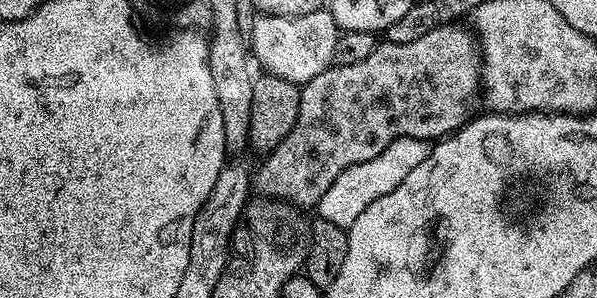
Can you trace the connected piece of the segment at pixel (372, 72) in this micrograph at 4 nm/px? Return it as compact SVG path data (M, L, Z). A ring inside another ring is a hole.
M456 22L444 23L442 27L436 27L423 33L423 37L419 37L415 41L407 41L407 45L388 41L378 42L376 49L364 61L359 61L355 65L334 65L323 73L319 73L319 77L311 77L311 81L307 81L301 87L299 117L295 117L295 125L291 125L291 133L287 133L287 137L283 137L283 141L279 141L275 150L268 152L262 158L265 160L262 161L261 168L255 171L256 190L258 187L261 190L258 192L270 199L284 199L285 202L294 203L302 209L313 209L323 197L323 193L327 193L327 189L331 189L331 185L335 185L335 177L339 177L339 173L343 173L343 169L351 169L355 165L363 165L363 161L371 161L371 157L379 157L379 153L383 153L383 149L387 149L387 145L391 145L391 141L399 141L403 137L440 141L458 131L460 127L464 127L478 114L477 102L480 104L483 99L483 54L477 35L468 26L465 26L466 28L461 26L465 25L458 25Z

